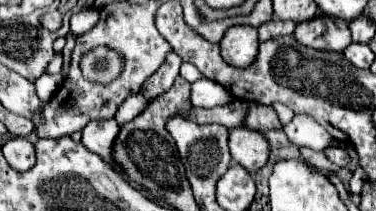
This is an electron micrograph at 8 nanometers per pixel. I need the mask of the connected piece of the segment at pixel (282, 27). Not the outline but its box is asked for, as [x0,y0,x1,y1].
[257,19,295,41]

